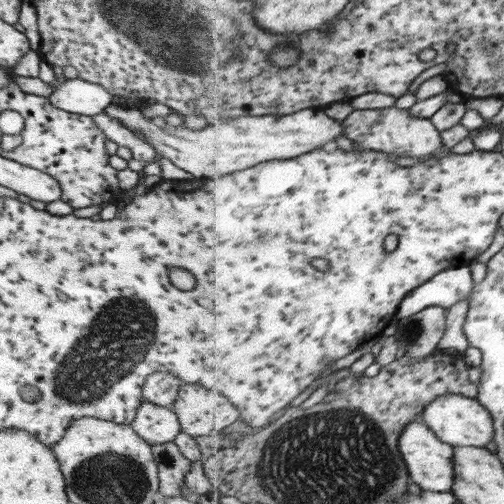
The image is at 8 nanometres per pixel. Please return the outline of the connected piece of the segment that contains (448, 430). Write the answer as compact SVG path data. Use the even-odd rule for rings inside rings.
M447 394L432 401L422 414L422 419L435 430L444 442L455 447L477 446L486 448L492 440L495 442L495 418L478 398L470 398L463 394Z

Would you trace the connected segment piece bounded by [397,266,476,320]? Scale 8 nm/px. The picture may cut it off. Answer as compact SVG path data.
M469 266L443 270L431 281L408 294L397 317L400 320L408 318L422 313L429 306L436 305L442 305L450 310L461 300L471 300L471 296L475 293L475 286L474 276Z

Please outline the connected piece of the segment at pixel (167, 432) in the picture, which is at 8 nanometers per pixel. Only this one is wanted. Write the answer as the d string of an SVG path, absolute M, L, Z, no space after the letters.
M148 401L141 403L130 425L148 444L173 442L181 431L179 418L173 409Z

